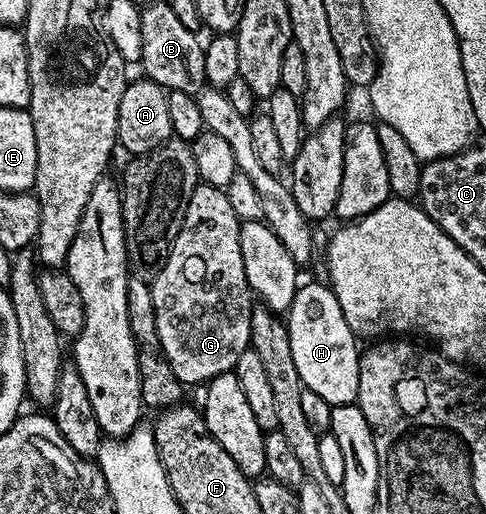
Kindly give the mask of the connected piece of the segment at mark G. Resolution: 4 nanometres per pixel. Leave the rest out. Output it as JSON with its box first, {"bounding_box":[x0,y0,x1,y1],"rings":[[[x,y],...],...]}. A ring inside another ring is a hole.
{"bounding_box":[149,183,255,386],"rings":[[[199,183],[186,201],[186,214],[174,246],[170,248],[168,263],[164,263],[160,275],[149,282],[152,307],[156,307],[156,345],[169,361],[172,371],[176,371],[176,379],[180,379],[183,386],[201,386],[216,375],[231,372],[236,359],[240,359],[240,355],[250,348],[250,320],[255,302],[244,275],[239,224],[240,219],[232,211],[232,203],[228,203],[225,188]]]}

